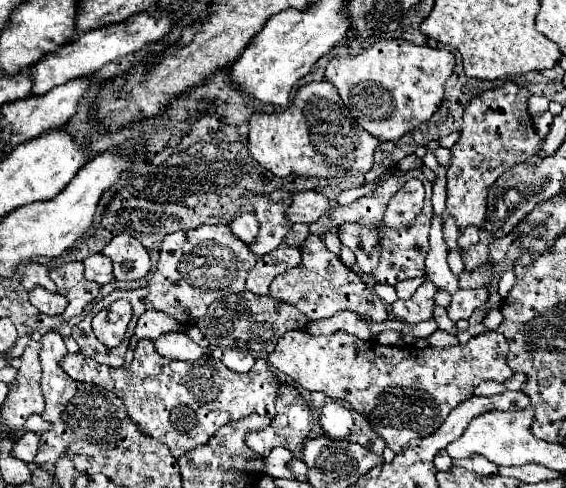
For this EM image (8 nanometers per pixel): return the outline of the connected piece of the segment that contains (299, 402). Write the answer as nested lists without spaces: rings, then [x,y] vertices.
[[[282,384],[278,390],[276,416],[272,418],[272,424],[262,432],[246,434],[246,444],[264,458],[276,446],[296,450],[308,442],[312,424],[308,402],[294,386]]]

